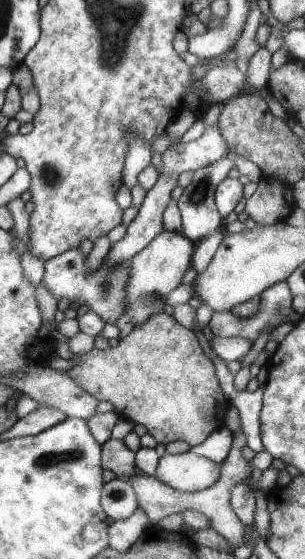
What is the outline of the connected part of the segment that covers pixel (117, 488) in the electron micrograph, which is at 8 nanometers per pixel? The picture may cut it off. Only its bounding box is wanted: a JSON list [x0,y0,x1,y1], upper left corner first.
[103,479,139,522]

